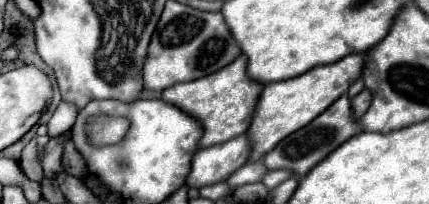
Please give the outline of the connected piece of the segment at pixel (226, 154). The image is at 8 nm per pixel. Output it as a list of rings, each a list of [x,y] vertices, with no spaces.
[[[241,134],[223,144],[209,146],[199,150],[193,156],[191,174],[187,176],[187,184],[201,188],[217,182],[225,182],[237,168],[241,168],[249,160],[249,136]]]

